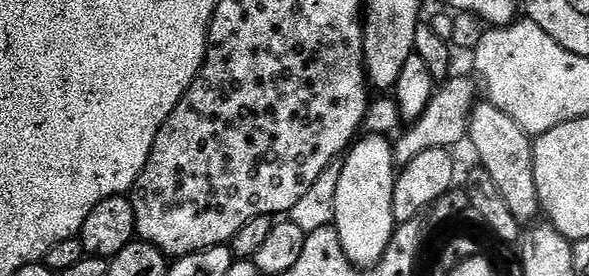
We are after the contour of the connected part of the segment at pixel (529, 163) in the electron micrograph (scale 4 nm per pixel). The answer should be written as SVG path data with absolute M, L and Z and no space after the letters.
M478 102L473 106L467 140L468 143L473 143L473 148L481 159L478 160L480 167L491 174L491 182L495 182L503 202L507 202L507 210L511 210L511 214L515 214L515 218L523 226L532 225L541 212L541 203L539 190L535 190L533 140L529 133L523 131L515 118L507 118L507 114L499 110L499 106Z

